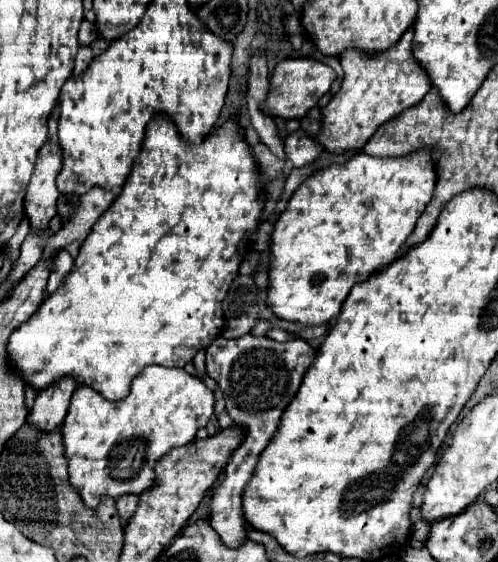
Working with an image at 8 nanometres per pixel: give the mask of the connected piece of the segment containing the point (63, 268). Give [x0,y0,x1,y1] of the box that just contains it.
[48,249,74,293]

